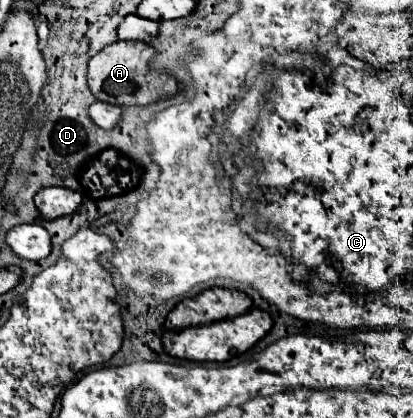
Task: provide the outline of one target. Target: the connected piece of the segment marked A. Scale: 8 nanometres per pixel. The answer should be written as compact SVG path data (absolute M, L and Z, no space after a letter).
M115 42L105 46L99 54L95 54L87 66L87 84L93 96L101 102L115 106L143 106L157 102L159 98L171 96L177 92L177 82L165 74L157 74L147 68L147 62L155 50L143 42Z

